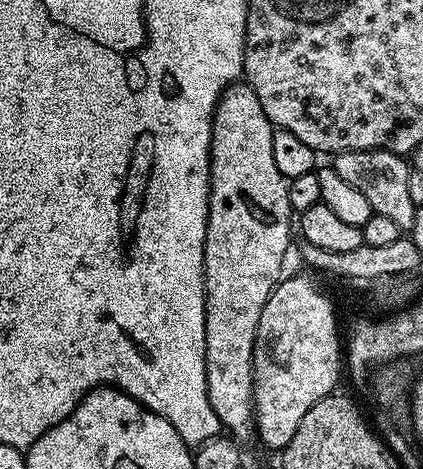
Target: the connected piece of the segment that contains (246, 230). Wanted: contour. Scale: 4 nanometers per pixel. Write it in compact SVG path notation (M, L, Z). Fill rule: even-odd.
M247 82L229 84L216 105L216 113L212 116L212 154L210 157L210 187L208 190L208 225L206 226L206 242L204 243L204 309L206 310L206 386L210 406L214 406L214 414L218 414L221 425L227 435L237 442L253 439L256 431L256 416L252 413L252 359L254 358L254 338L258 330L258 318L262 314L262 306L266 306L266 298L276 288L281 279L280 271L284 268L284 255L288 252L288 243L294 236L293 210L288 201L288 181L274 166L274 142L272 141L273 124L266 118L266 110L262 110L262 102L258 102L258 94Z

